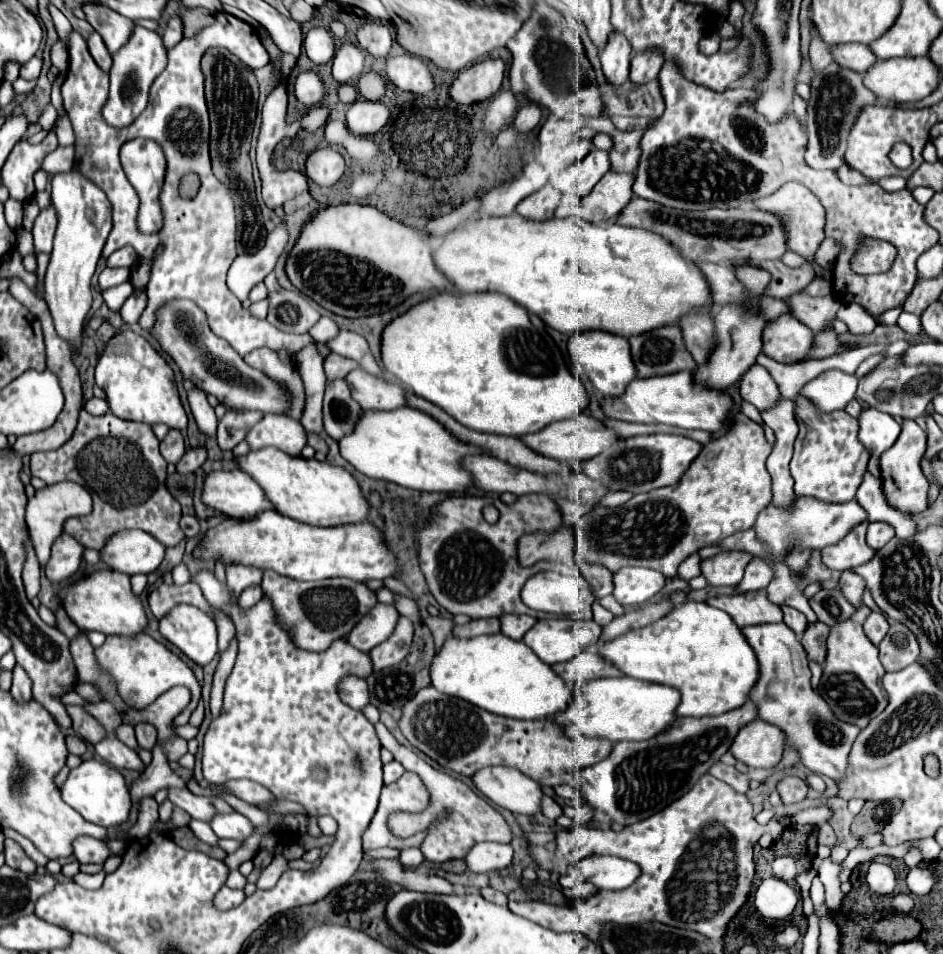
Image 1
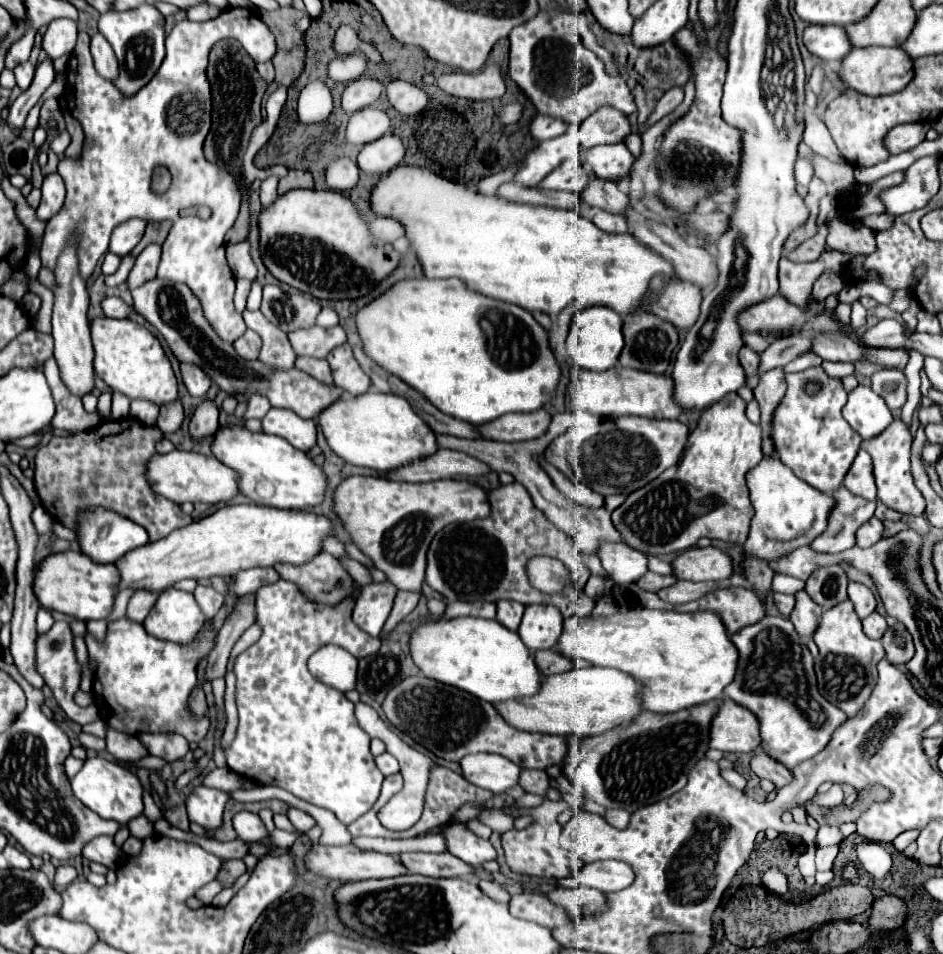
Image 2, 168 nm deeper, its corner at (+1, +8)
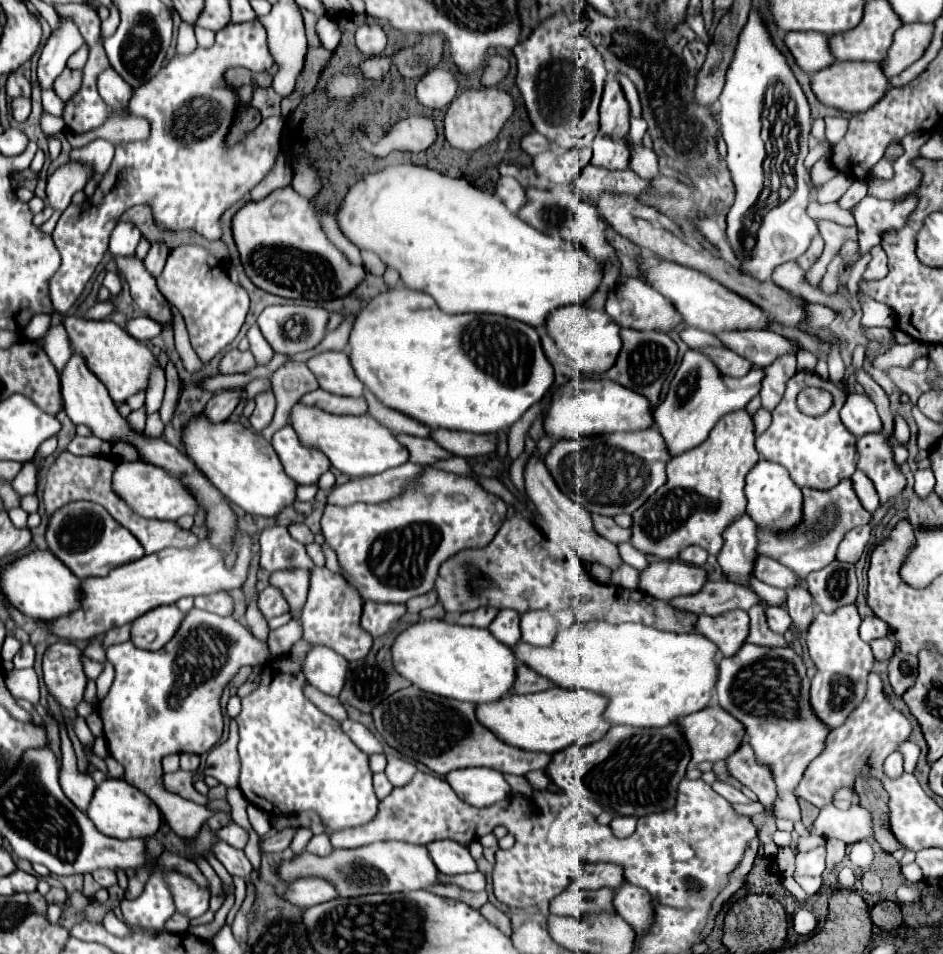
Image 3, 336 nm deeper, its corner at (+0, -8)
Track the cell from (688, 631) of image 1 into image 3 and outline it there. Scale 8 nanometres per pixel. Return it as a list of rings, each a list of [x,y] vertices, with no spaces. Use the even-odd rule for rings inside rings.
[[[604,620],[576,622],[556,634],[550,648],[534,648],[532,644],[518,642],[512,648],[516,660],[530,664],[540,676],[554,680],[554,684],[568,690],[590,690],[602,694],[608,700],[606,722],[612,725],[628,725],[638,728],[660,728],[672,724],[678,716],[698,712],[708,706],[712,688],[718,676],[718,648],[702,634],[674,634],[662,632],[644,624],[610,624]]]

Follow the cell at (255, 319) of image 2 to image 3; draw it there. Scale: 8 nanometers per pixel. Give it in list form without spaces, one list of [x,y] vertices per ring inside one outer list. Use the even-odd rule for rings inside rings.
[[[266,392],[266,394],[256,396],[256,410],[250,416],[250,424],[252,424],[254,432],[260,434],[272,422],[274,408],[276,408],[276,400],[274,400],[274,394],[272,392]]]

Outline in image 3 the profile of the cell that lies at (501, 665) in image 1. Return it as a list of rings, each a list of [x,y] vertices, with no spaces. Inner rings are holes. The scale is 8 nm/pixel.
[[[420,620],[394,638],[392,664],[406,680],[438,696],[468,700],[474,704],[496,702],[514,684],[514,654],[484,628],[448,624],[444,620]]]

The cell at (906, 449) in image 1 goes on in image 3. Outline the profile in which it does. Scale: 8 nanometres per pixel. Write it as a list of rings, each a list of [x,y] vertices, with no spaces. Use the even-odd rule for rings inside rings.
[[[872,432],[872,434],[858,438],[856,452],[858,452],[856,468],[862,470],[874,482],[882,504],[888,498],[902,492],[906,478],[900,474],[898,466],[894,464],[892,446],[886,442],[882,434]]]

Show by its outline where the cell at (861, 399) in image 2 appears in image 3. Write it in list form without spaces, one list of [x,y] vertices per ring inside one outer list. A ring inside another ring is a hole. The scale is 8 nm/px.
[[[850,392],[842,410],[840,410],[842,424],[856,436],[864,436],[870,432],[882,432],[882,422],[878,418],[874,402],[866,394]]]

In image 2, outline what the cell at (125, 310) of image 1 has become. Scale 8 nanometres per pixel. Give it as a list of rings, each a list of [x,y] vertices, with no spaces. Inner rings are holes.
[[[151,244],[147,246],[135,260],[135,266],[127,278],[127,286],[129,290],[133,288],[139,288],[141,284],[149,282],[155,278],[155,272],[157,272],[157,264],[159,264],[159,258],[161,258],[161,246],[157,244]]]

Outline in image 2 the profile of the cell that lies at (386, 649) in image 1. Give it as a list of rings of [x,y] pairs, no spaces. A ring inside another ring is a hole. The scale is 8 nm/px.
[[[397,592],[395,596],[395,604],[393,604],[393,610],[383,626],[383,632],[381,632],[381,640],[385,640],[385,636],[389,636],[389,632],[393,630],[393,626],[397,626],[407,614],[411,614],[419,602],[419,596],[417,592]]]

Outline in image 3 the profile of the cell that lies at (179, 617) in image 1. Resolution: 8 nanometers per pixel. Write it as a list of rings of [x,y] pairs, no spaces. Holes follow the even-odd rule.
[[[174,604],[154,608],[154,612],[146,612],[146,616],[132,622],[130,642],[142,650],[160,650],[176,634],[182,618],[184,612]]]

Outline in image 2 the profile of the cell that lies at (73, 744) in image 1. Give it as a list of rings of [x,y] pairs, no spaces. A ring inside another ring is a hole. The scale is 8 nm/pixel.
[[[85,732],[79,734],[79,742],[81,742],[81,746],[87,748],[87,750],[95,750],[95,752],[105,750],[105,740],[101,740],[101,738],[97,738],[97,736],[91,736],[91,734],[85,734]]]

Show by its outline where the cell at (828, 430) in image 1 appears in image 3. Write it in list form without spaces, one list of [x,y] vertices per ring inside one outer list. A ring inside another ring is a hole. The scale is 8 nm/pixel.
[[[796,372],[788,384],[780,404],[772,410],[772,424],[766,432],[756,438],[756,450],[764,460],[778,462],[790,472],[790,478],[800,488],[828,490],[836,486],[842,478],[850,478],[856,470],[856,438],[850,436],[842,424],[838,412],[846,400],[846,394],[832,382],[822,380],[816,372]],[[806,386],[824,388],[832,394],[832,406],[822,416],[806,416],[798,410],[796,398]]]

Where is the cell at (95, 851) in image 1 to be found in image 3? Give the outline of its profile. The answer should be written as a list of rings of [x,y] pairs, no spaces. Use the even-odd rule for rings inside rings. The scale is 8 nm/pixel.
[[[96,870],[96,872],[92,872],[92,876],[102,888],[110,888],[110,886],[114,886],[118,882],[116,872],[112,872],[112,870]]]

